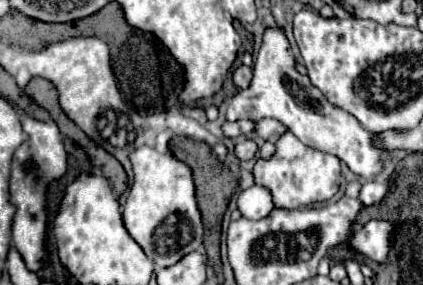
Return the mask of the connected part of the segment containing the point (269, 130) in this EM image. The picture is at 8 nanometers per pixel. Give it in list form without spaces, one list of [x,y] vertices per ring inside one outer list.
[[[265,118],[265,120],[257,120],[255,122],[255,132],[267,140],[267,142],[277,142],[279,136],[285,132],[287,128],[279,122],[279,120],[273,120],[273,118]]]

